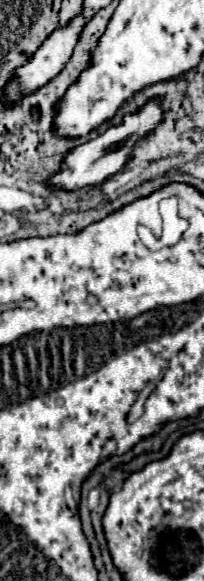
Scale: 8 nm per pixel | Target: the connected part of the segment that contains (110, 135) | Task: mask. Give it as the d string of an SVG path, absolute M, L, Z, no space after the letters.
M148 101L138 113L134 115L126 115L122 125L116 125L116 127L110 127L106 133L102 133L100 137L96 137L94 141L88 141L80 147L76 147L74 151L70 151L66 155L66 159L62 161L62 171L58 175L54 175L50 179L52 185L58 185L62 189L82 189L82 187L94 187L94 185L100 185L104 183L108 177L112 177L116 171L120 171L126 161L130 159L130 151L134 147L134 143L144 137L146 133L154 131L154 127L162 121L162 109L160 109L160 103L158 101Z

